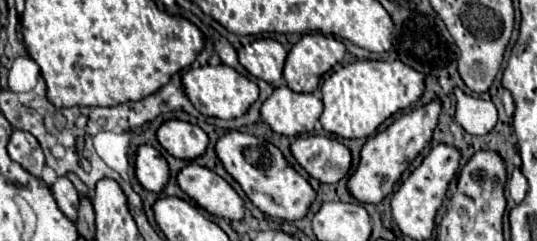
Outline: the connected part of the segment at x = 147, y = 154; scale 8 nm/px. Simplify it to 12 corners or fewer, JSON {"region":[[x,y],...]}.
{"region":[[138,146],[134,174],[138,182],[160,192],[168,164],[152,146]]}

